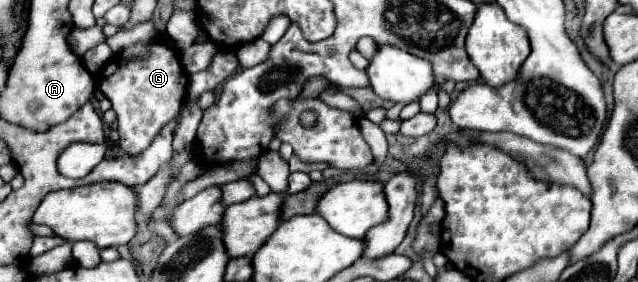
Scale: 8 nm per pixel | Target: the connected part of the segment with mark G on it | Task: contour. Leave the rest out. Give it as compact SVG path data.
M138 43L114 57L100 71L98 89L110 99L118 115L120 149L126 155L140 155L154 137L178 117L188 89L188 75L182 71L178 51L164 43Z

